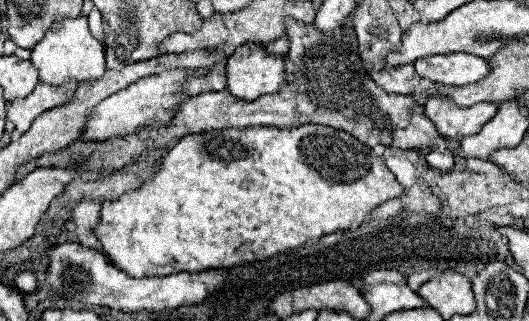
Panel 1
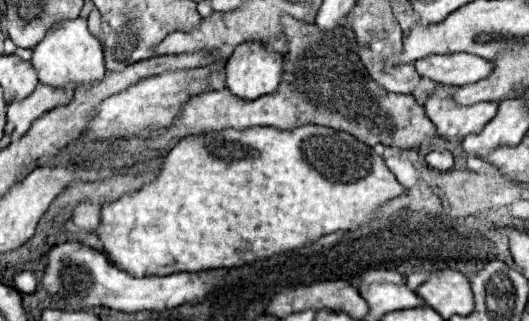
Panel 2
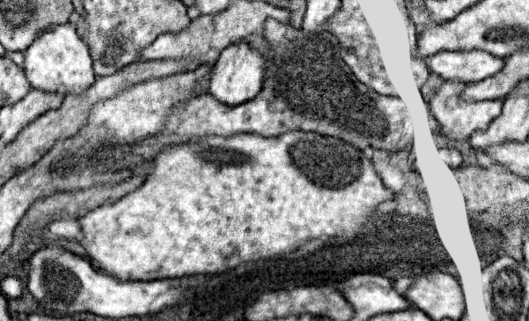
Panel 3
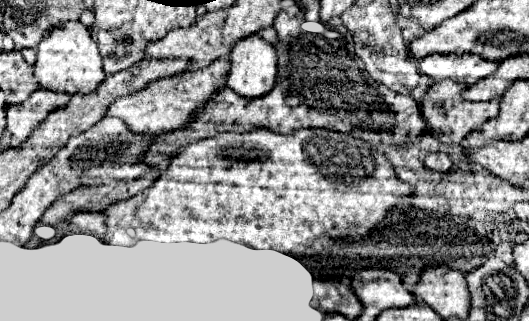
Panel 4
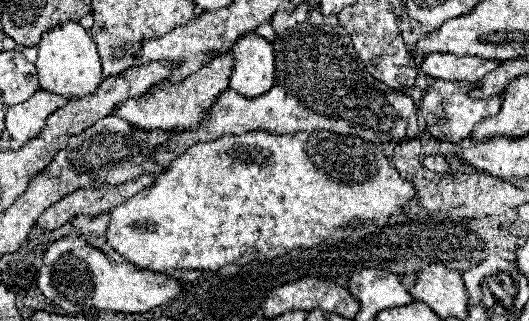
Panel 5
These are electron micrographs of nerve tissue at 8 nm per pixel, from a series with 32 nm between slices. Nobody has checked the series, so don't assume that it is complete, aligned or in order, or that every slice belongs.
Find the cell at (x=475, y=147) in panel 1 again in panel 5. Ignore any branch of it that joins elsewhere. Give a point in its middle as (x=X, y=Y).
(x=521, y=110)

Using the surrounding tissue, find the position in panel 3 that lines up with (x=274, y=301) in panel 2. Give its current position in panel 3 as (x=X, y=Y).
(x=256, y=307)

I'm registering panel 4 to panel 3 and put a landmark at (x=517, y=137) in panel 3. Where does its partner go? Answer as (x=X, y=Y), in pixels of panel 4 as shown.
(x=512, y=139)

